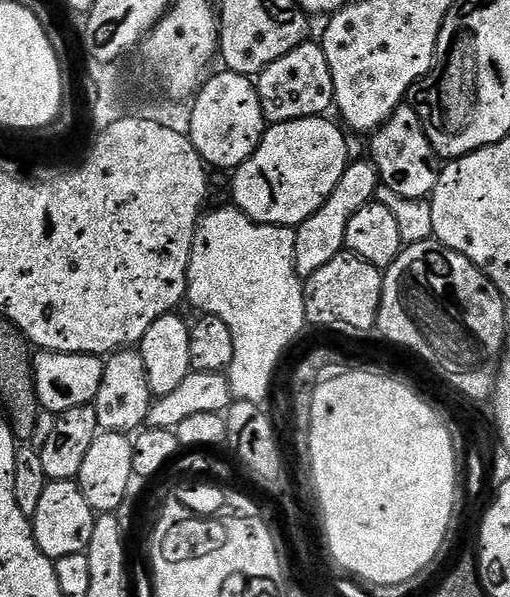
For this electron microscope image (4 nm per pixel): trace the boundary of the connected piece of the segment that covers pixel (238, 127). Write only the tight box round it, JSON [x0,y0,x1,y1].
[189,69,269,173]

